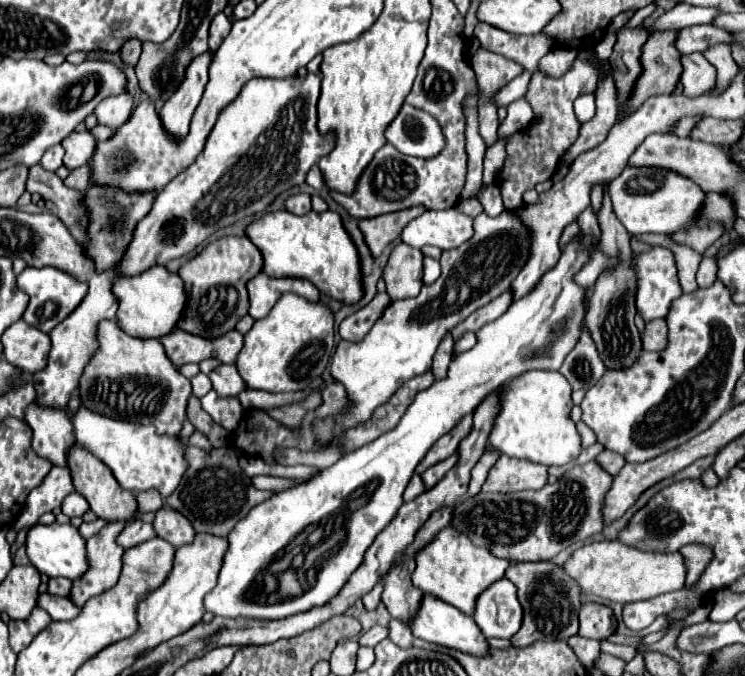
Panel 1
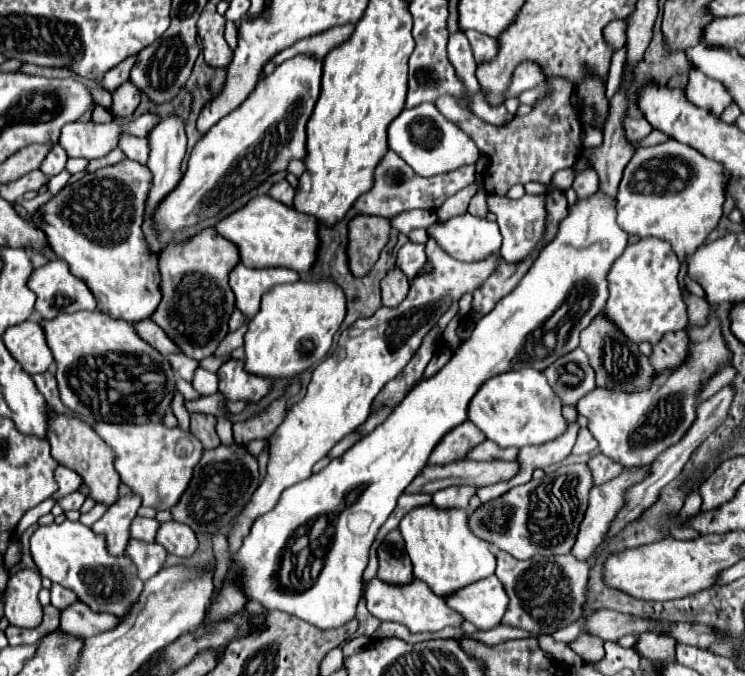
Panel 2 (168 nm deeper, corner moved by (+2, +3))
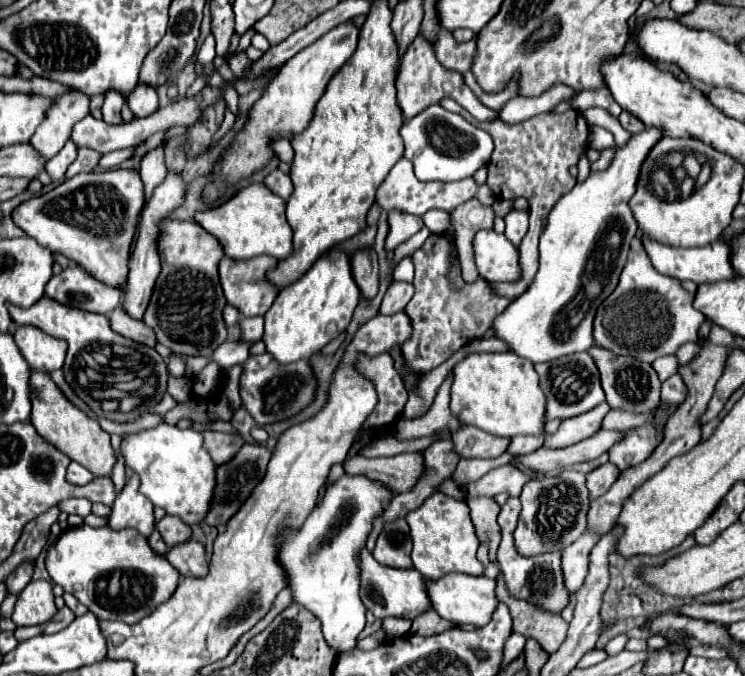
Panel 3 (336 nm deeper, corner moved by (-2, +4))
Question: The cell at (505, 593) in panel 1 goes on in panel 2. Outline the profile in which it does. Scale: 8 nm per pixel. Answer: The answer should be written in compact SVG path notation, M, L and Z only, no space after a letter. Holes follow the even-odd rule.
M495 575L457 589L445 597L449 609L457 611L465 621L477 629L493 629L501 623L507 609L507 593Z

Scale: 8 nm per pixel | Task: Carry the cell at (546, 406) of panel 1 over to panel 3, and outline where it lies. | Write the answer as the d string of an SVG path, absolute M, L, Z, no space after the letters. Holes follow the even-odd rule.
M493 352L493 354L469 354L453 368L453 386L451 386L451 412L469 426L477 426L489 434L495 436L541 436L545 434L545 412L547 412L547 400L545 392L539 386L537 372L533 364L515 352Z

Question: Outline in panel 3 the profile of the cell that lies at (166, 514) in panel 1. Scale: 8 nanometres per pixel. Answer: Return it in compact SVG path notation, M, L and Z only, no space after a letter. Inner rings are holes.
M187 540L177 548L167 552L167 560L183 574L183 576L205 576L207 574L207 560L205 548L199 540Z

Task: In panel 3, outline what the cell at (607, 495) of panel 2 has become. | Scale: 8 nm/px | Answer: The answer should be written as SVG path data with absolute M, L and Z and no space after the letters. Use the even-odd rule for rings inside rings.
M585 530L571 546L563 550L563 576L565 576L565 586L569 592L575 592L581 582L587 576L587 560L589 560L589 548L597 544L597 536L593 532Z

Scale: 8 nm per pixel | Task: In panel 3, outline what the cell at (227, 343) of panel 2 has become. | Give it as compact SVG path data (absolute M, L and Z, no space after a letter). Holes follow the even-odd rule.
M263 316L259 318L241 318L241 342L257 342L263 336Z

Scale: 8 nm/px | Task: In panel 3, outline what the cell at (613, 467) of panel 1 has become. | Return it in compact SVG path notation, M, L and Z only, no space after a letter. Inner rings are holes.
M605 462L605 464L601 464L599 468L591 470L591 472L587 474L589 496L591 496L591 498L599 498L601 494L605 494L605 492L611 488L611 484L617 480L619 474L621 474L621 470L619 470L615 464L611 464L611 462Z

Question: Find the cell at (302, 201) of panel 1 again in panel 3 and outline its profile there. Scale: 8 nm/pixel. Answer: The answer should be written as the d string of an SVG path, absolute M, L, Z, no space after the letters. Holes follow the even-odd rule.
M273 170L267 178L265 178L265 186L269 190L273 190L277 196L281 196L283 200L289 200L291 192L293 192L293 184L291 178L287 174L283 174L281 170Z

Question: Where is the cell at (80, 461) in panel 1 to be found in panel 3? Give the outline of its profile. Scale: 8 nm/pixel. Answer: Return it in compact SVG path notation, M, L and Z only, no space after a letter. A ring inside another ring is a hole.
M31 372L31 388L33 388L33 412L31 424L35 430L53 444L59 452L65 452L71 460L79 462L81 466L89 468L93 476L111 476L113 466L117 462L117 452L111 446L109 434L99 426L97 420L89 418L85 412L75 408L61 390L53 384L49 374L45 372Z

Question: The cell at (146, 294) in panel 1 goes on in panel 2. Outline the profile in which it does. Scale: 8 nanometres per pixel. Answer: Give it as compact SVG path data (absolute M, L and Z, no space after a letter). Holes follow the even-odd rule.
M125 159L95 173L85 173L33 213L33 221L45 233L53 253L93 289L97 309L127 323L149 319L161 299L157 257L149 257L141 233L149 185L149 169Z

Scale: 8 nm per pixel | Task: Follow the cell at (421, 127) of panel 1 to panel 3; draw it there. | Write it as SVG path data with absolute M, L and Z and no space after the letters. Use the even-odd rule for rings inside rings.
M433 104L417 116L405 120L401 126L401 138L405 142L405 158L413 164L415 176L423 182L453 182L469 178L489 162L495 148L485 130L469 124L461 114L453 114L439 104Z

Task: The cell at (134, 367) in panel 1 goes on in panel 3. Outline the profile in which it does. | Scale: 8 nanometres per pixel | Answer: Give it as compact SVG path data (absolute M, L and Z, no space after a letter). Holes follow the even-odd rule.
M47 296L33 304L33 308L9 306L9 312L17 324L37 326L45 334L67 342L67 358L63 364L65 380L95 416L113 422L133 422L163 400L169 380L167 360L155 348L113 332L107 316L69 308ZM123 400L131 400L129 412L121 410Z

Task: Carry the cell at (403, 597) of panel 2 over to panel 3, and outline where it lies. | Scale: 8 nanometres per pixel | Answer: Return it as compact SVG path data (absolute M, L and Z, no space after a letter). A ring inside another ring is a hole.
M367 550L361 552L361 600L367 610L371 610L377 618L409 618L415 620L419 614L427 612L429 596L425 592L425 578L415 568L411 570L397 570L379 564Z

